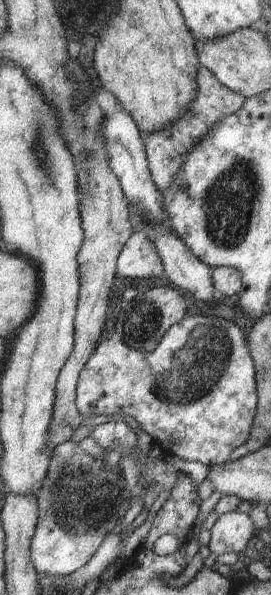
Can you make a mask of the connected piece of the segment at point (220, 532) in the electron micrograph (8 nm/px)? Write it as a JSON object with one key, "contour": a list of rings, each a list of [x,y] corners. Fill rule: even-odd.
{"contour":[[[236,509],[219,515],[209,531],[207,547],[210,552],[220,555],[244,551],[248,539],[254,533],[254,527],[246,514],[242,515]]]}

